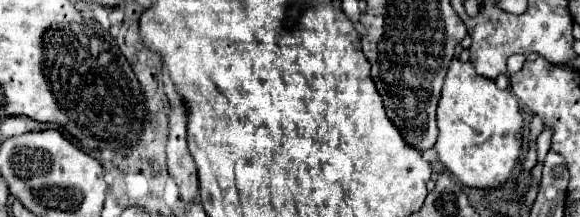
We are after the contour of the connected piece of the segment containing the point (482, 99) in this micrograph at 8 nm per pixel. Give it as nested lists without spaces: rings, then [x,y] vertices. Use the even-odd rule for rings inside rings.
[[[454,58],[444,78],[436,122],[440,132],[434,150],[454,178],[482,190],[500,188],[508,180],[520,156],[524,124],[518,98],[510,90],[498,90],[494,80],[478,76],[470,62]]]

